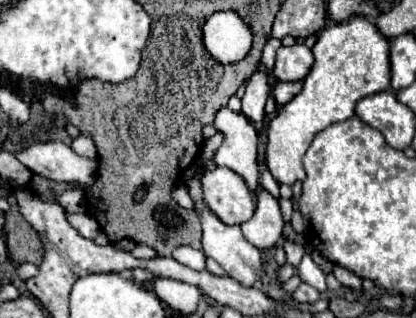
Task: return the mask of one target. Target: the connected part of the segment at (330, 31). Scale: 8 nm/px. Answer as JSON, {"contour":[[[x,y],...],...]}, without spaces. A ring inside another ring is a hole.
{"contour":[[[355,16],[345,24],[333,24],[321,30],[313,46],[315,64],[305,76],[303,90],[289,100],[267,126],[267,168],[277,184],[293,186],[305,180],[303,156],[315,134],[335,122],[349,120],[355,114],[355,102],[369,94],[389,88],[389,40],[367,18]]]}

